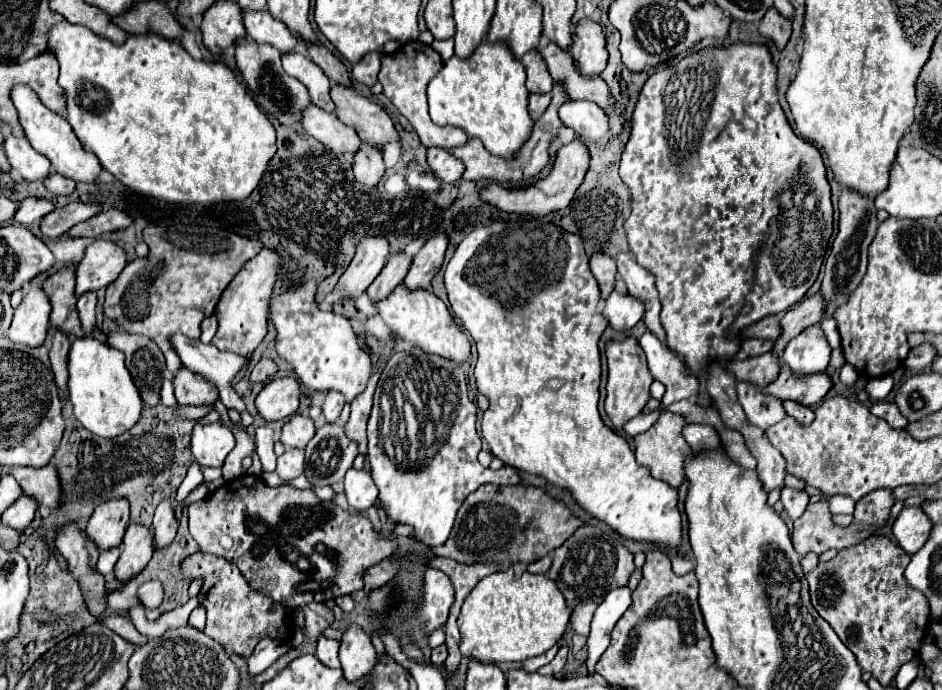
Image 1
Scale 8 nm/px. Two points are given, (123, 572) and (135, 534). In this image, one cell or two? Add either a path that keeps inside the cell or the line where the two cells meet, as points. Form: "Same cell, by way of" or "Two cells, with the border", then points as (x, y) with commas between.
Same cell, by way of (131, 553)

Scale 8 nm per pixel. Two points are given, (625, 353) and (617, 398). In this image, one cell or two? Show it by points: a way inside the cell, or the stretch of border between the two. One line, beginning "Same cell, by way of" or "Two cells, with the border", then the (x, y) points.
Same cell, by way of (631, 376)

